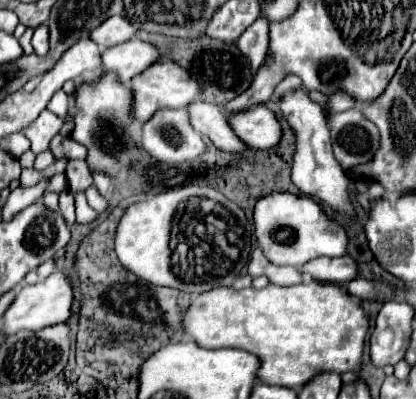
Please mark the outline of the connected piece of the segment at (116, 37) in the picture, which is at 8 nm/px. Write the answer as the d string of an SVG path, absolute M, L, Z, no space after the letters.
M112 16L104 24L94 28L88 36L96 44L100 44L100 48L110 48L130 40L134 36L134 28L122 16Z

